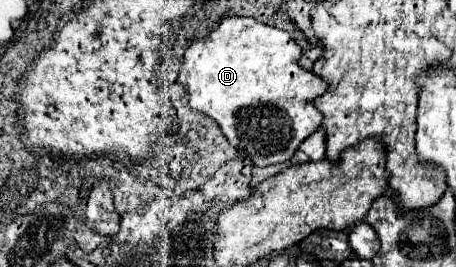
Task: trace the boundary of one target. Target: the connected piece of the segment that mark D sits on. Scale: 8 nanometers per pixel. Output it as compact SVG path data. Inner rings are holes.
M223 19L221 25L207 37L193 41L185 51L185 63L179 71L179 81L187 89L189 107L209 115L223 131L227 141L253 165L267 167L289 161L301 139L306 139L320 127L323 116L314 101L327 91L328 83L299 65L301 47L287 31L255 19Z

